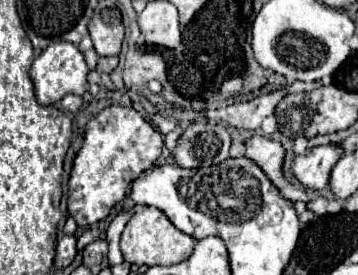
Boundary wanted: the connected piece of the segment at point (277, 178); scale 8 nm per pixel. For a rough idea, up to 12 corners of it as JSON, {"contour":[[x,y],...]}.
{"contour":[[253,135],[245,157],[263,169],[267,179],[293,203],[307,203],[307,193],[281,175],[279,141]]}

